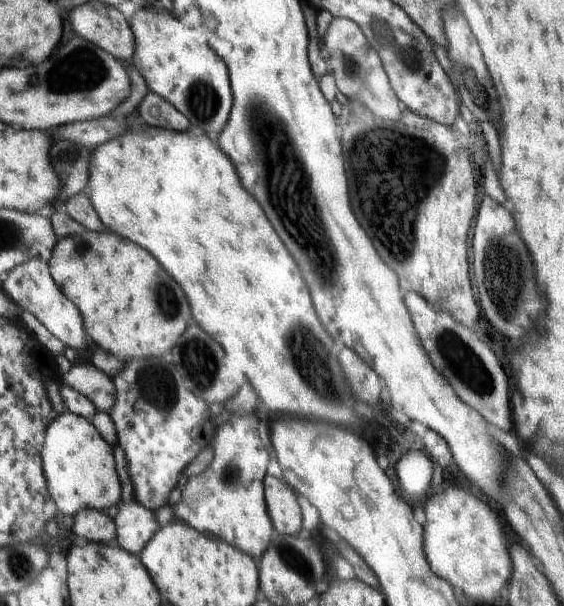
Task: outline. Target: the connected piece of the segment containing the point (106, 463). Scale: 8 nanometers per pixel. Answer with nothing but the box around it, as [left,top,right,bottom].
[42,412,122,516]

